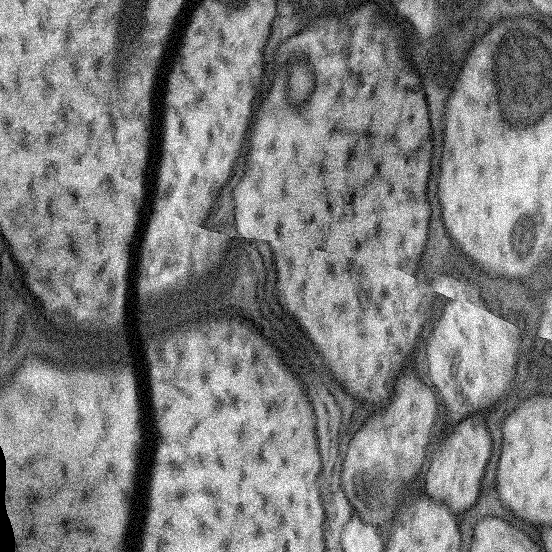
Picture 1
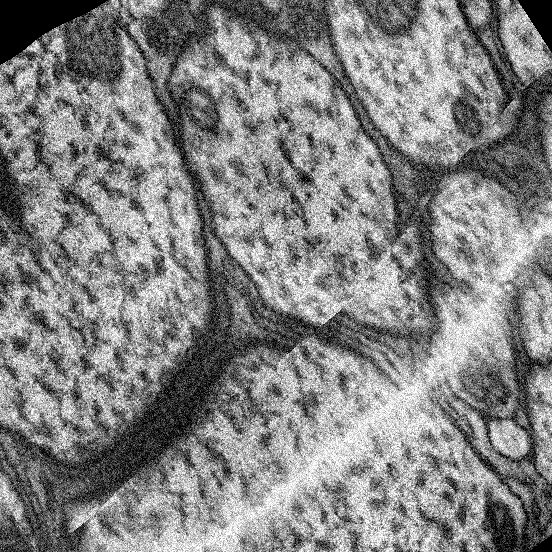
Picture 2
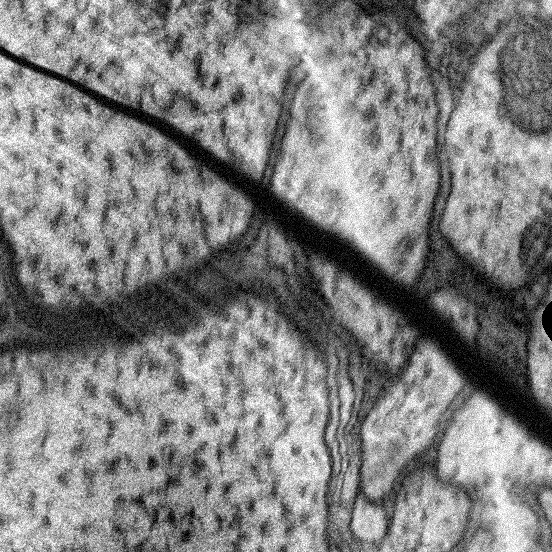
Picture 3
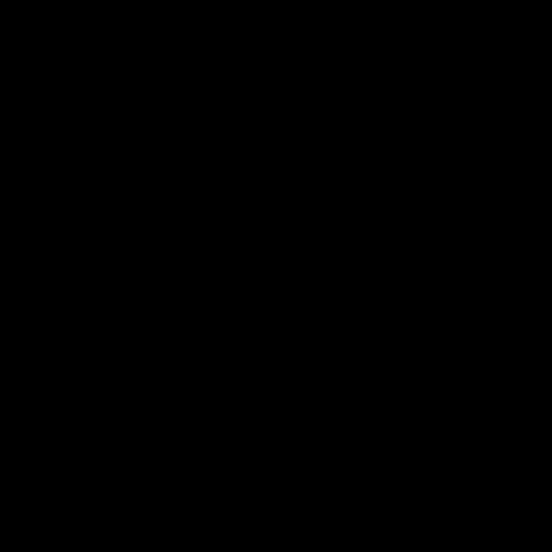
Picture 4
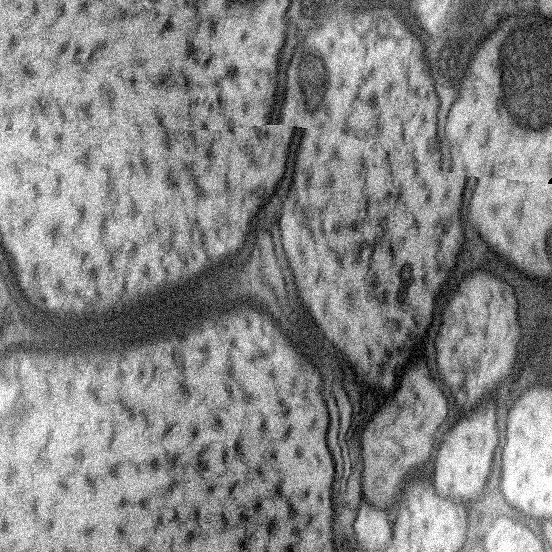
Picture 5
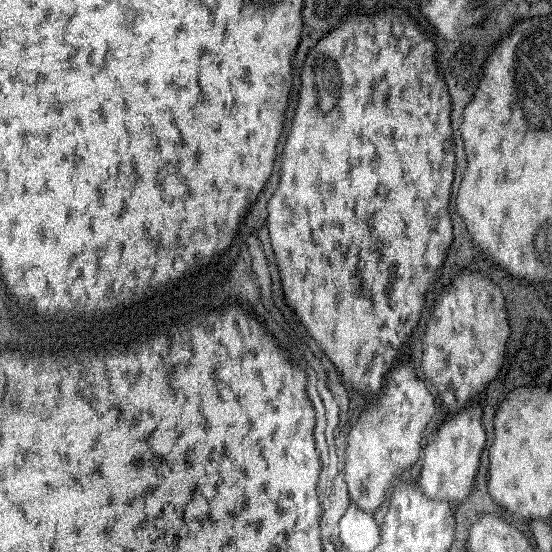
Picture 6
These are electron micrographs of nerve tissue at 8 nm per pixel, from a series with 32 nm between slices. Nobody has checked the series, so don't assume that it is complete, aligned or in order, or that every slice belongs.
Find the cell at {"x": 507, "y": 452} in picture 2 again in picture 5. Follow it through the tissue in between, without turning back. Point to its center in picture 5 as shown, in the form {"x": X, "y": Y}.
{"x": 372, "y": 529}

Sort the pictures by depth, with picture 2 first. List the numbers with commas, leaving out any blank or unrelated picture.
2, 1, 6, 5, 3

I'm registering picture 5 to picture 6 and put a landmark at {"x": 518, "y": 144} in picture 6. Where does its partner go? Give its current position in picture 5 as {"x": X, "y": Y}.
{"x": 505, "y": 143}

